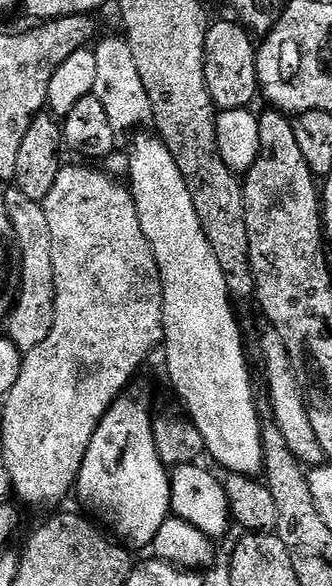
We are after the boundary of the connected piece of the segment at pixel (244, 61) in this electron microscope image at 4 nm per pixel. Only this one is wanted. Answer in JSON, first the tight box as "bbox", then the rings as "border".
{"bbox":[204,22,257,111],"border":[[[239,22],[216,23],[209,26],[204,46],[204,85],[213,108],[220,111],[242,111],[257,96],[256,49],[253,36]]]}

